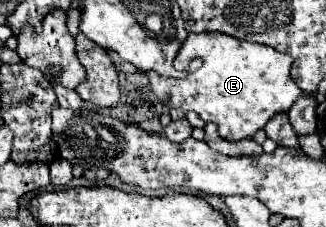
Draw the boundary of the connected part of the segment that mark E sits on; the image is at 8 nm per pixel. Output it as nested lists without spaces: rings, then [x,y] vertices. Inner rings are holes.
[[[206,32],[206,34],[188,34],[186,42],[182,42],[182,50],[178,50],[178,58],[174,58],[174,66],[178,70],[188,70],[186,78],[162,78],[154,72],[146,72],[146,76],[150,80],[152,92],[158,96],[158,100],[164,106],[180,108],[184,112],[194,110],[204,122],[214,122],[222,138],[240,140],[246,136],[254,136],[254,132],[264,128],[266,122],[276,112],[290,110],[290,106],[304,94],[290,78],[290,64],[292,64],[292,58],[288,54],[276,52],[270,46],[240,42],[238,38],[228,34]]]

